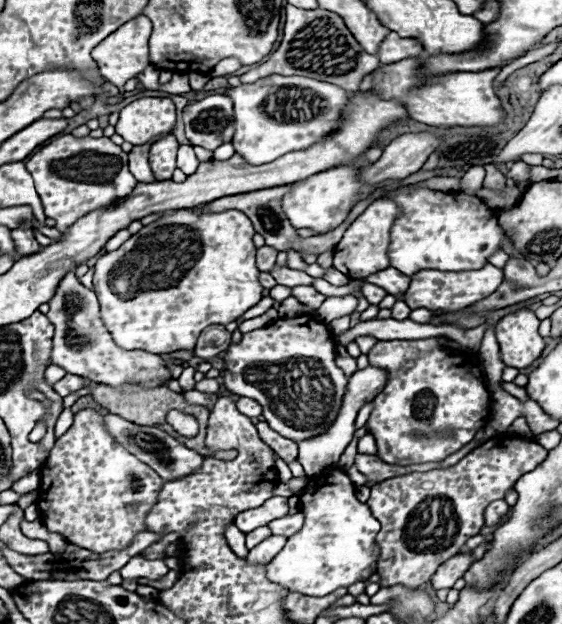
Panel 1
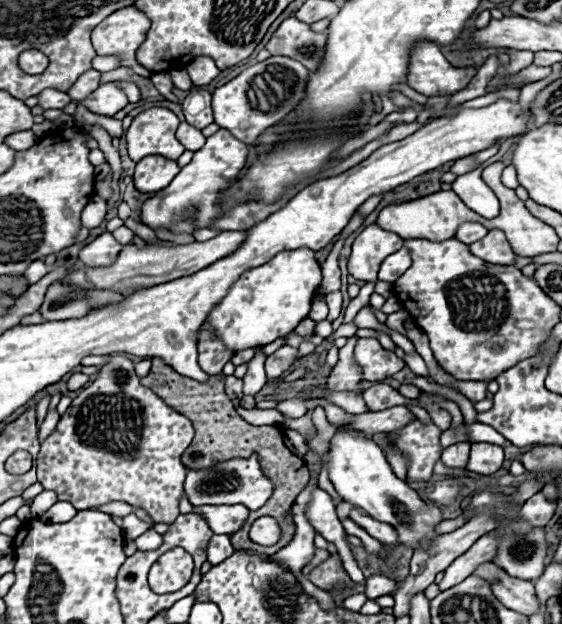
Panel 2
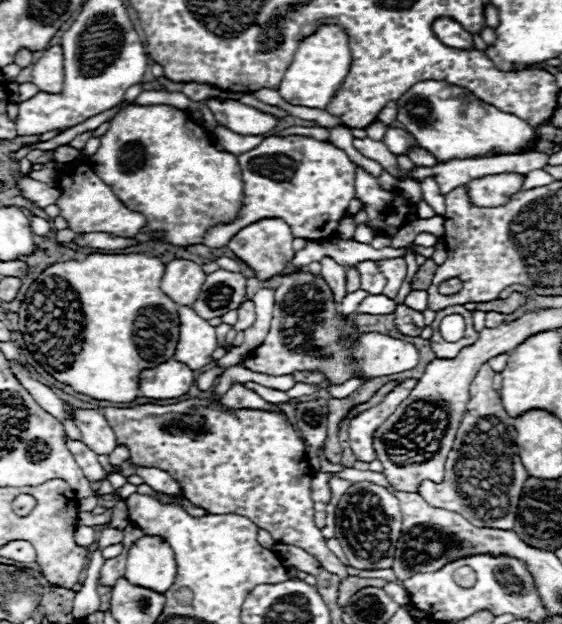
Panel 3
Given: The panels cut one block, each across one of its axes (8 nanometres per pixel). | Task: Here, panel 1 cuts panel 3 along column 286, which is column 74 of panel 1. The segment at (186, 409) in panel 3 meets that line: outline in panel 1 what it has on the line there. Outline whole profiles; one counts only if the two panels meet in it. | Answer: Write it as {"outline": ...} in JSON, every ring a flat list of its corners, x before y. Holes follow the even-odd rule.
{"outline":[[80,410,74,416,74,424,70,430,56,440,54,448,50,450,48,460,40,468,40,488,38,488,38,508,44,526,50,532,56,532,66,538,70,544,78,544,92,552,106,552,106,550,122,550,130,546,132,538,146,530,144,520,146,514,156,504,162,480,160,476,144,462,140,462,134,454,126,452,104,428,102,412,94,410]]}

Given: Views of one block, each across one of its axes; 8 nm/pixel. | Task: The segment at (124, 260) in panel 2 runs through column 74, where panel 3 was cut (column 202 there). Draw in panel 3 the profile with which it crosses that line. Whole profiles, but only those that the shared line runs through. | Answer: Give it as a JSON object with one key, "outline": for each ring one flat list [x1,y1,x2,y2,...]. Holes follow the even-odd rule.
{"outline":[[180,258,180,260,172,260,166,264,162,290,178,306,180,304,192,306,196,296,200,294,204,280,206,280,206,274,196,262]]}

